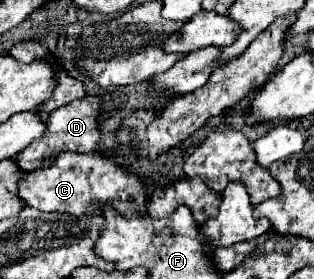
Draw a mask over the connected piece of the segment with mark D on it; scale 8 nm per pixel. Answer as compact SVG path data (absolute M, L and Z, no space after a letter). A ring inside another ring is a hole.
M93 95L89 99L73 101L69 105L63 105L59 109L55 109L47 119L47 133L43 137L39 137L37 141L33 141L33 145L29 145L29 149L23 149L17 155L19 167L23 171L39 169L41 163L35 163L35 161L53 159L63 151L77 151L77 153L95 153L95 151L99 151L101 149L101 129L97 127L97 123L99 123L101 105L103 105L103 101Z

